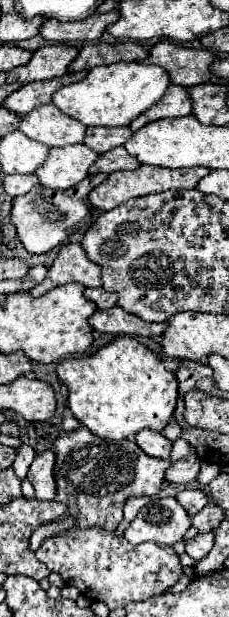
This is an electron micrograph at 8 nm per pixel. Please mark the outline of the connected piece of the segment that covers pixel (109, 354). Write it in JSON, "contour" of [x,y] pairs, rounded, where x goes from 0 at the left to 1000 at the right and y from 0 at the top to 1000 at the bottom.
{"contour":[[[563,545],[485,551],[415,574],[266,583],[249,609],[301,632],[293,658],[319,674],[432,710],[572,710],[624,694],[703,700],[773,655],[764,606],[721,600],[686,574]]]}

